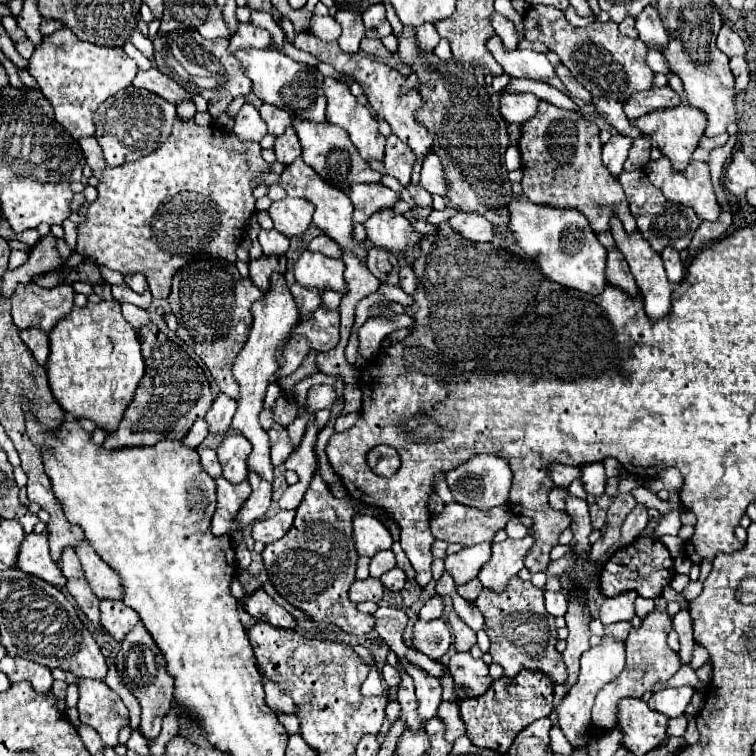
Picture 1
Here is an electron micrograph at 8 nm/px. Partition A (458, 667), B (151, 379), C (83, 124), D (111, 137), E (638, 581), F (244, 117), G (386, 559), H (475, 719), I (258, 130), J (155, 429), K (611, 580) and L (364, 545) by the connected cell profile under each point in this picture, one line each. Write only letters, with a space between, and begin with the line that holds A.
A
B J
C
D
E K
F I
G
H
L

